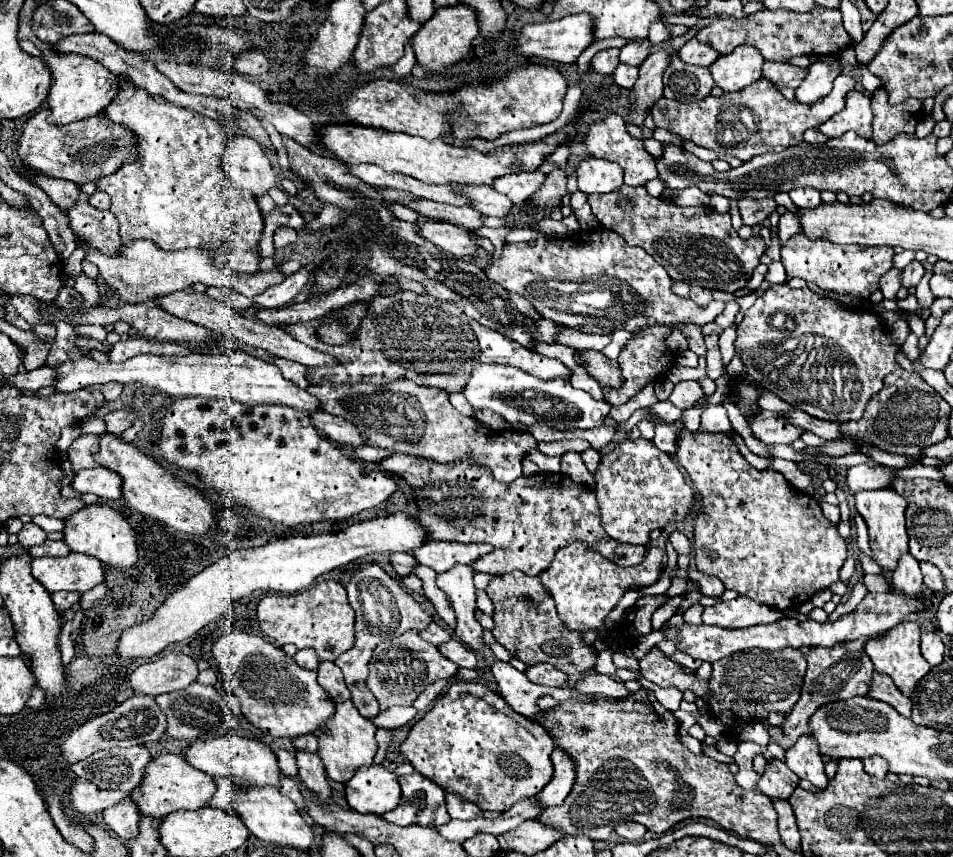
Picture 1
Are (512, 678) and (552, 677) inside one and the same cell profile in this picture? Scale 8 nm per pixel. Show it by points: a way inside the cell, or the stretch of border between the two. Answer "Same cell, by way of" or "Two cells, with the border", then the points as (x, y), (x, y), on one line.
Two cells, with the border (525, 673), (526, 677), (529, 677), (530, 681), (533, 681), (534, 683), (536, 683), (536, 685), (550, 687)

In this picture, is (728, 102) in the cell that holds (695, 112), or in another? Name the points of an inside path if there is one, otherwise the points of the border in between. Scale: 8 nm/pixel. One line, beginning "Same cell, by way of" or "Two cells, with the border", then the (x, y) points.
Same cell, by way of (713, 110)

